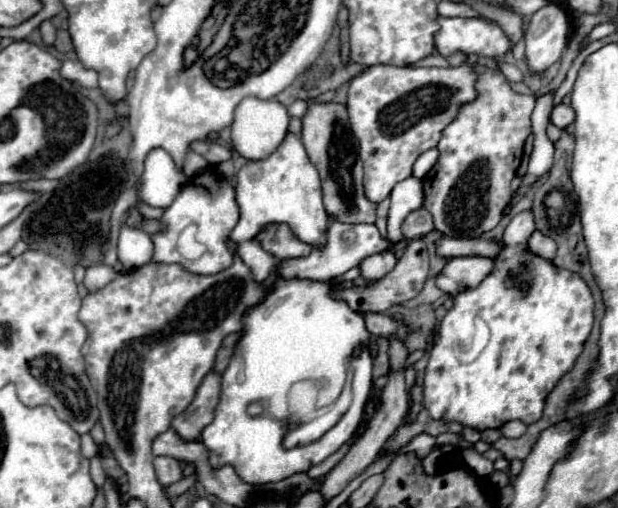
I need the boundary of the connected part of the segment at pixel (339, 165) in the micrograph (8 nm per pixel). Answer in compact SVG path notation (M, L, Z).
M311 103L307 115L303 117L301 141L307 149L309 161L319 171L327 215L343 223L375 223L375 203L371 203L363 193L363 163L359 157L357 139L347 121L345 105Z

